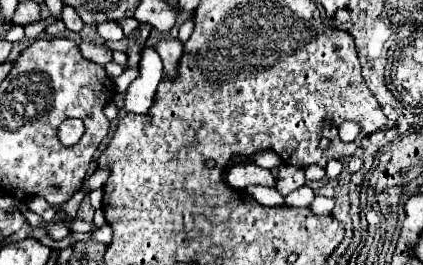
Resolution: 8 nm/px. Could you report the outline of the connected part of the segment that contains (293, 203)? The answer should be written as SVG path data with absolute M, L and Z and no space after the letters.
M302 185L300 189L286 195L286 205L288 207L310 207L312 199L314 199L314 191L308 185Z

